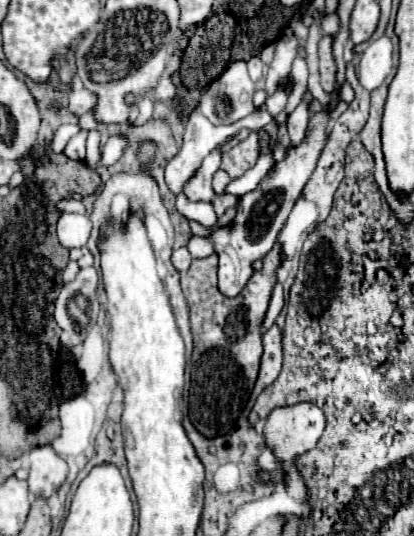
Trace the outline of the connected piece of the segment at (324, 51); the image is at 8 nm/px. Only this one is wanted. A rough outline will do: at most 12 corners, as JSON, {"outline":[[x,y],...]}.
{"outline":[[333,37],[319,41],[321,87],[335,89],[337,65],[331,49]]}

